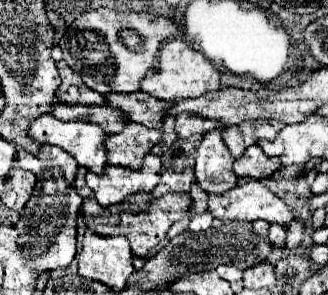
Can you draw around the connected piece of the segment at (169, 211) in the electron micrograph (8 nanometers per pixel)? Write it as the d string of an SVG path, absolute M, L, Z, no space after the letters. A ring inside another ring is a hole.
M147 192L145 194L133 194L131 198L127 198L127 202L119 202L115 206L99 206L99 202L95 202L95 198L87 198L83 200L81 206L81 214L85 218L85 224L101 234L101 236L125 236L131 242L131 250L135 256L147 258L147 250L151 250L153 246L157 246L169 226L185 216L191 214L191 194L189 192L173 192L173 194L165 194L163 198L151 198Z

